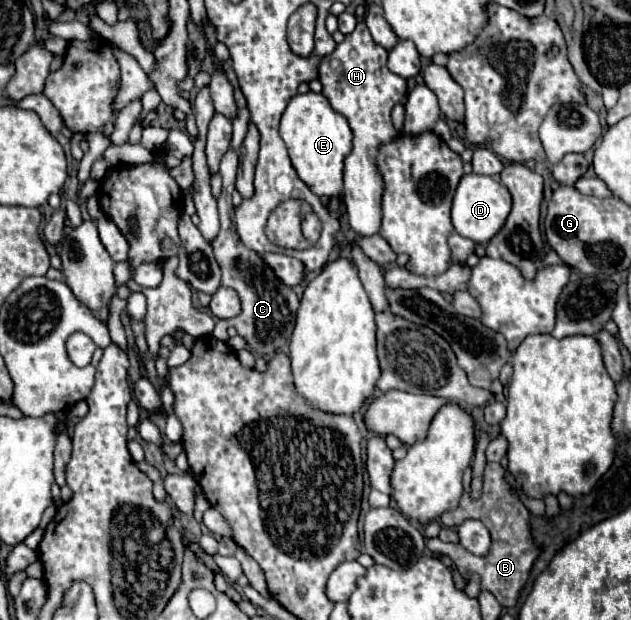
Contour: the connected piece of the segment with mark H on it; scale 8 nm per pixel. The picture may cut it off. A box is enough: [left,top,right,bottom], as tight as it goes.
[318,21,408,237]

